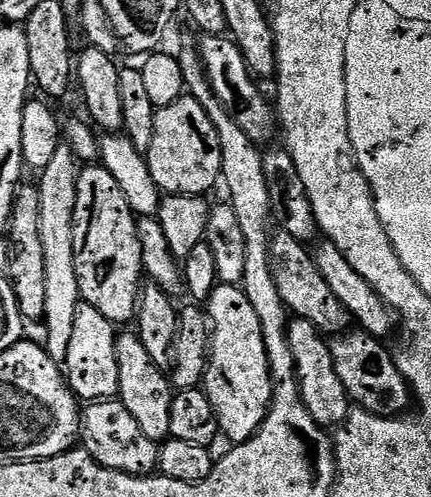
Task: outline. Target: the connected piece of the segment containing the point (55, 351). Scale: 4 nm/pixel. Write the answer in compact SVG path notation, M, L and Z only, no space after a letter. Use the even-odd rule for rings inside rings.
M66 144L56 148L56 156L48 163L48 168L40 171L40 180L36 185L40 192L40 240L44 244L44 265L47 275L47 293L44 303L44 327L47 338L44 339L46 351L53 356L54 361L65 363L68 356L68 344L72 344L72 323L76 320L76 308L80 305L78 281L76 280L76 260L74 259L74 213L76 212L76 184L80 163L74 157L73 151Z

